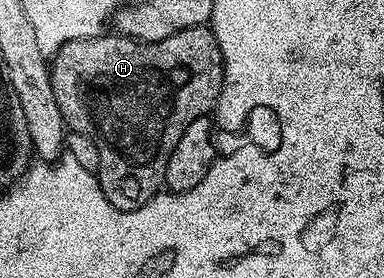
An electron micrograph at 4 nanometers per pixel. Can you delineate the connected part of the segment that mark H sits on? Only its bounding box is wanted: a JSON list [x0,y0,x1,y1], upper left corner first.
[50,26,224,210]

